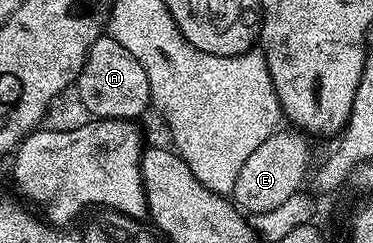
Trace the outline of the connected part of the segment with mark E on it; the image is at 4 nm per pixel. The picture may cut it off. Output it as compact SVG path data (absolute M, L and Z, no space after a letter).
M277 129L270 137L266 137L266 141L262 141L262 145L250 153L246 165L242 165L238 173L231 198L235 206L249 216L268 215L278 210L283 203L291 204L296 192L305 186L309 178L313 166L309 136L299 129L284 130Z

